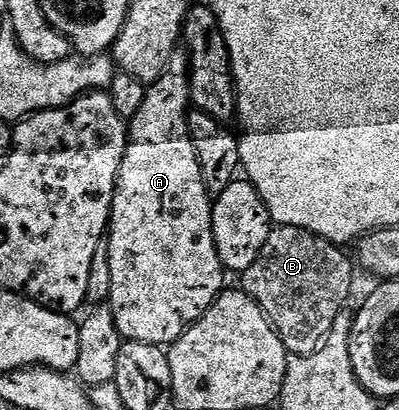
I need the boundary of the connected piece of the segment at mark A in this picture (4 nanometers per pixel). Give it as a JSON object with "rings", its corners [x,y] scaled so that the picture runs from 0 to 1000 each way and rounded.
{"rings":[[[451,112],[436,124],[431,141],[421,141],[421,161],[411,161],[411,180],[401,180],[401,190],[391,190],[391,200],[368,212],[361,259],[351,259],[348,273],[321,295],[326,341],[316,349],[316,373],[296,417],[296,451],[286,466],[271,593],[263,598],[266,615],[276,622],[276,656],[281,659],[281,707],[276,710],[271,749],[291,776],[291,795],[301,805],[308,832],[371,834],[373,839],[404,839],[409,844],[441,837],[531,749],[541,727],[561,710],[564,693],[556,690],[571,680],[571,666],[559,654],[551,639],[551,620],[541,610],[541,580],[531,571],[531,512],[536,510],[531,480],[526,466],[516,461],[501,385],[491,376],[491,356],[476,334],[479,271],[476,129],[466,124],[464,115]]]}

